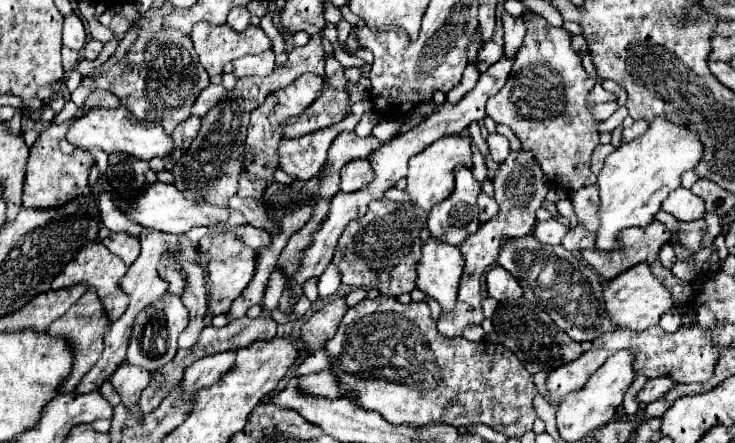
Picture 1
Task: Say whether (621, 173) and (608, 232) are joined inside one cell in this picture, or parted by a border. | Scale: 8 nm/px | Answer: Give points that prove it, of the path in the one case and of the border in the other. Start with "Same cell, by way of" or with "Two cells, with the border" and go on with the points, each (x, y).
Same cell, by way of (616, 203)

